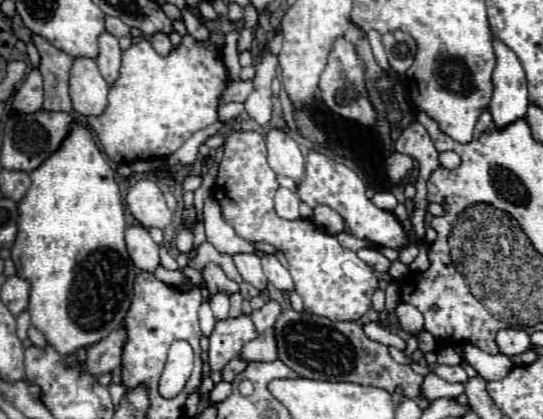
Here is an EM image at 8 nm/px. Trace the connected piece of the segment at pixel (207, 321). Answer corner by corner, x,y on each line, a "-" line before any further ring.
208,301
200,305
200,327
202,327
202,333
204,333
204,335
210,335
212,327
214,327
214,315
212,315
212,311
210,311

